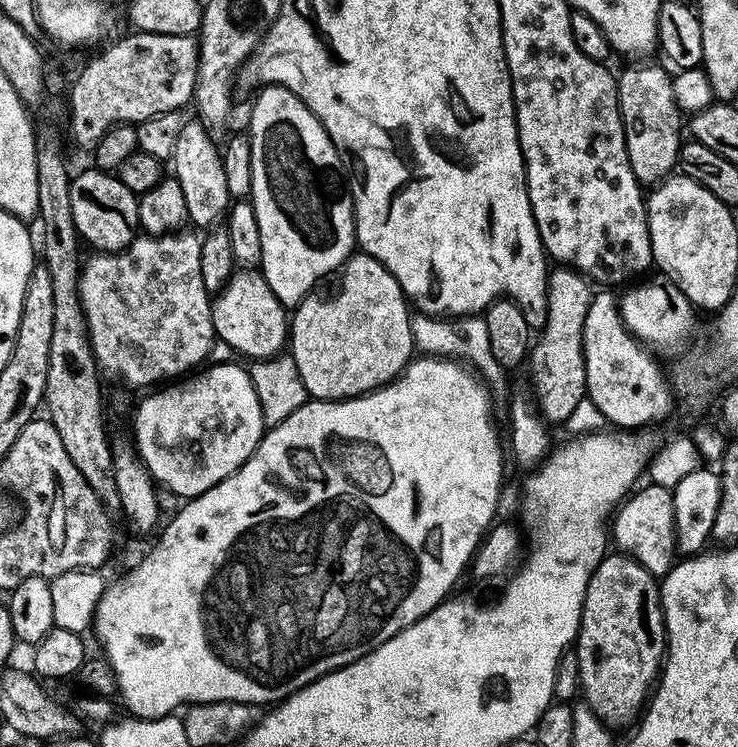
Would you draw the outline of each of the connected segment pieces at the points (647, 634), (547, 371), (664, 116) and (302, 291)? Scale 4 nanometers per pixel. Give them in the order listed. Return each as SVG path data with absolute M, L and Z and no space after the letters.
M605 555L586 586L580 629L574 641L574 655L578 658L580 671L579 691L601 723L612 730L630 723L632 719L635 721L641 715L662 671L666 655L664 608L660 604L657 577L652 576L650 570L646 570L646 566L642 566L633 556L615 555Z
M556 266L549 271L546 315L542 320L544 333L541 336L539 333L538 339L530 348L530 384L534 389L540 415L552 426L562 423L563 420L564 423L571 421L574 406L586 399L586 362L582 348L582 328L586 326L586 312L590 310L593 295L593 285L576 269Z
M632 62L616 76L618 106L622 114L622 126L626 138L626 154L630 158L630 170L641 185L655 186L673 175L680 158L681 105L676 103L673 73L663 63Z
M272 84L261 87L254 99L256 101L252 104L252 117L248 120L246 135L252 155L250 203L258 218L258 230L262 234L259 271L263 272L278 302L285 306L295 306L315 289L312 287L323 276L343 269L348 257L357 251L352 193L349 181L344 181L344 168L340 165L342 154L328 137L328 131L318 122L318 118L291 90L280 84Z

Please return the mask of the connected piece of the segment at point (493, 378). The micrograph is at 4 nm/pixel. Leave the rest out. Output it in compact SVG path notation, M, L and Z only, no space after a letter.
M416 314L410 322L412 342L417 353L426 356L443 356L446 360L455 360L473 370L482 377L488 385L488 391L496 402L504 402L510 396L509 373L494 358L490 350L490 338L486 331L483 315L445 318L443 316L425 316Z

